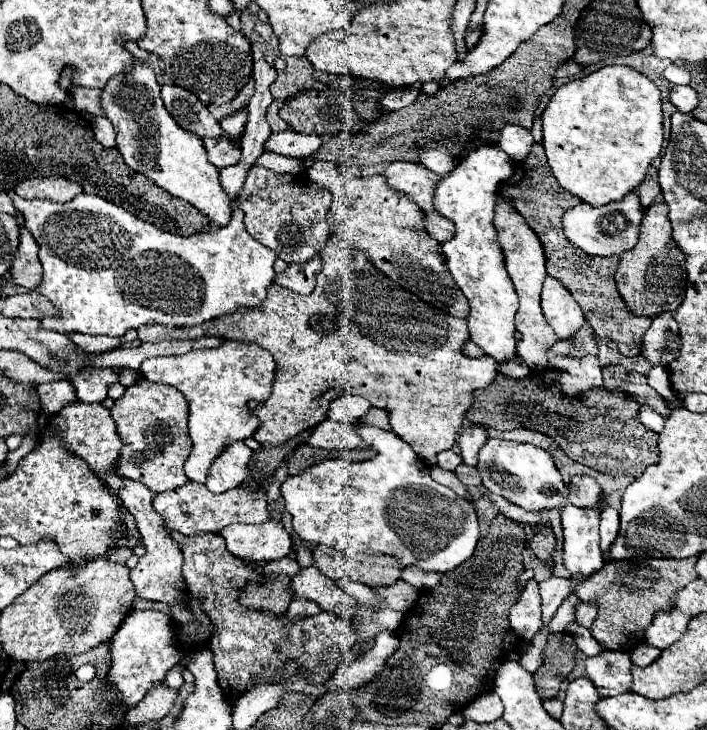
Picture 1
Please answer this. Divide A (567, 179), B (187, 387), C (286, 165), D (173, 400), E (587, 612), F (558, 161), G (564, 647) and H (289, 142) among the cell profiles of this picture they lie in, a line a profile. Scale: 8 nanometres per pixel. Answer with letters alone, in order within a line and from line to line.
A F
B
C
D
E
G
H

